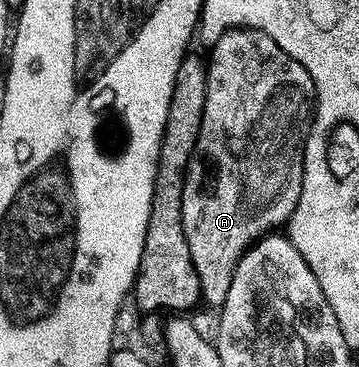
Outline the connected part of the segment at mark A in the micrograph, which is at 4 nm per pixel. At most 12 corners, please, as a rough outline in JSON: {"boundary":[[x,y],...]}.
{"boundary":[[272,37],[209,52],[182,185],[205,302],[289,224],[314,82]]}

